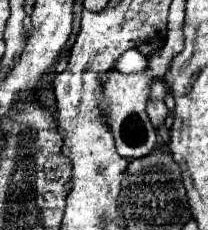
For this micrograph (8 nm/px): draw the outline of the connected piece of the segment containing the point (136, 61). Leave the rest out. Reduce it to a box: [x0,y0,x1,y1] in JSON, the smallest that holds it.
[114,49,148,73]

